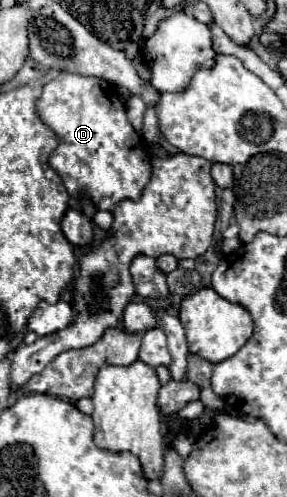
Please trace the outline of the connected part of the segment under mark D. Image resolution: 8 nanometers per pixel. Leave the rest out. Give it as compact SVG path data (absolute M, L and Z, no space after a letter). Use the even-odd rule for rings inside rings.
M61 71L53 81L43 85L35 107L39 119L59 139L49 165L61 175L71 197L81 199L87 195L95 209L109 213L113 213L119 201L137 201L141 197L143 187L151 179L151 157L139 147L143 145L143 137L131 127L125 115L125 103L119 101L113 83Z

